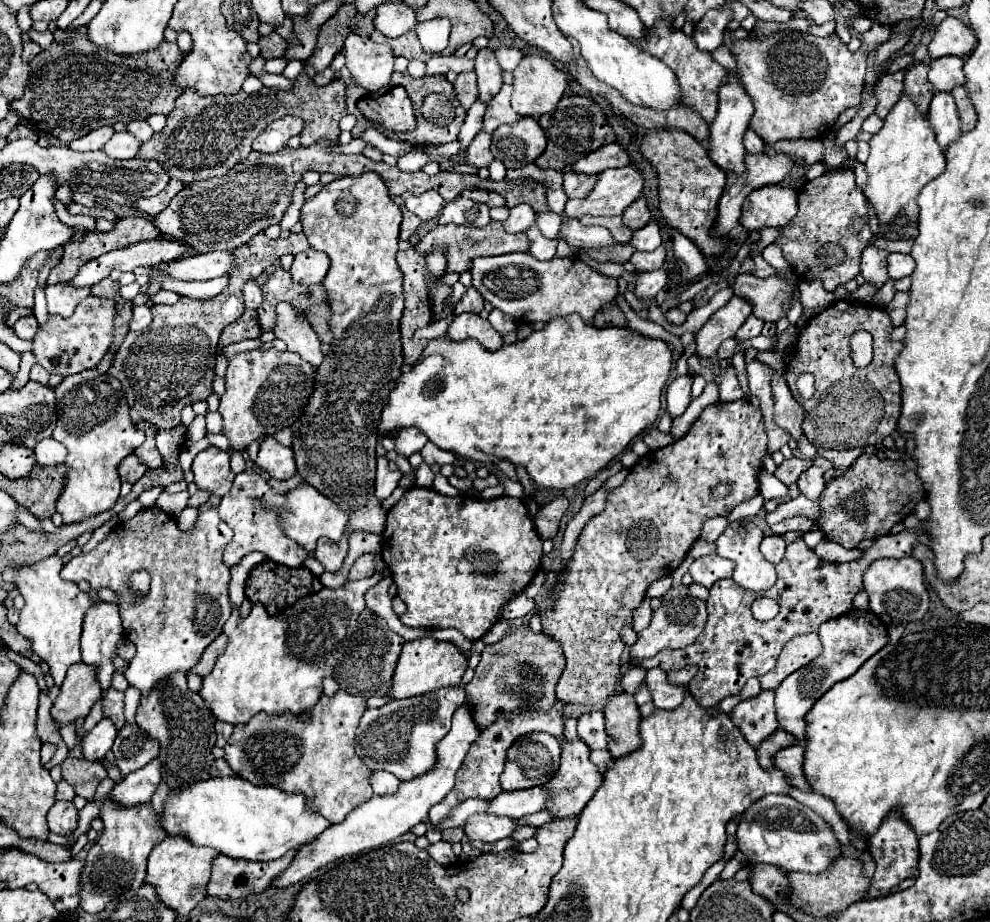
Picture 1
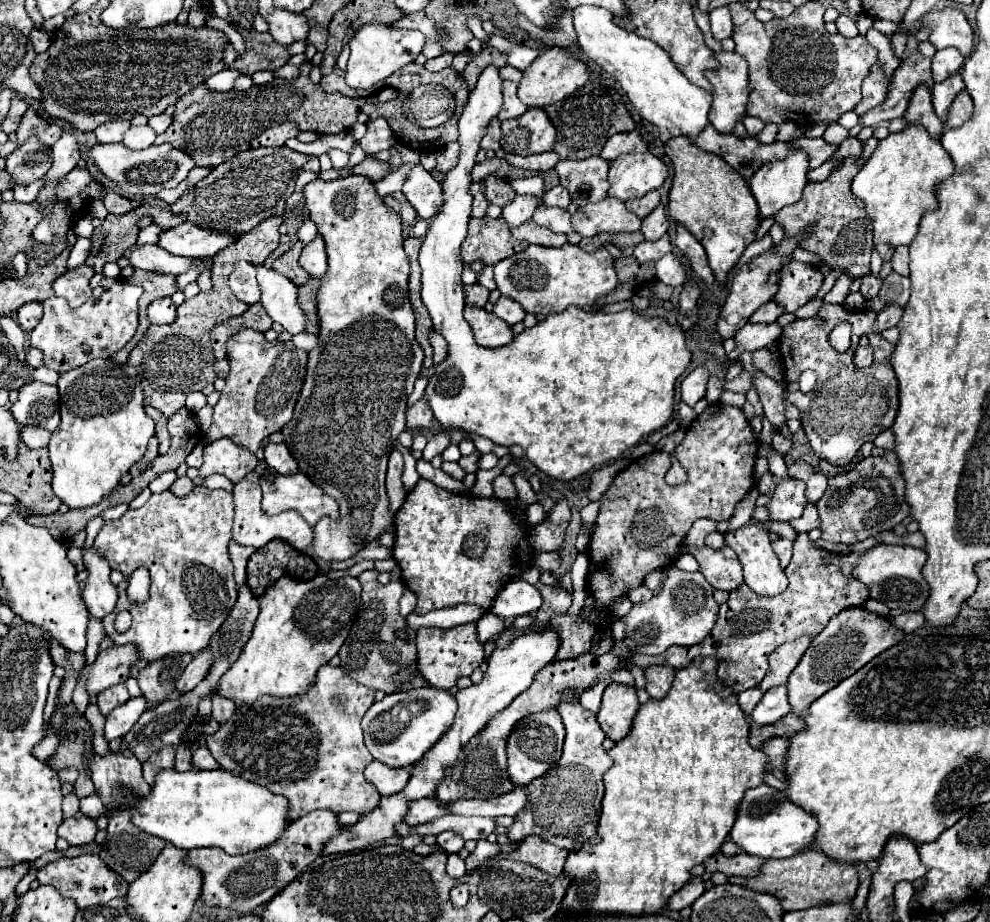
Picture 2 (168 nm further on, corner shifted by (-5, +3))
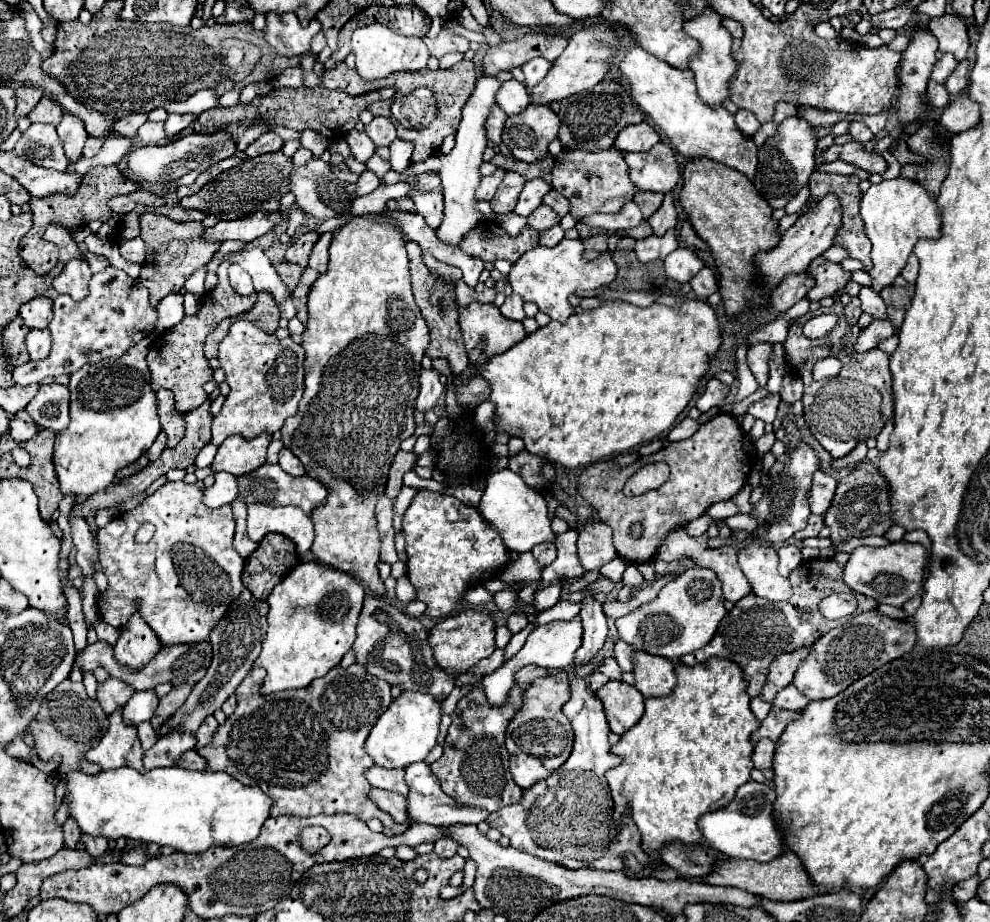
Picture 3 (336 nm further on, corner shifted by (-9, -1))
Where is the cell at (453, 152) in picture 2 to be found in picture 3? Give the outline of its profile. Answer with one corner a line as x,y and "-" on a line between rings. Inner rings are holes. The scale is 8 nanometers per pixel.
424,173
424,175
418,175
418,189
422,189
422,191
434,191
434,189
438,189
440,185
438,185
438,175
428,175
428,173

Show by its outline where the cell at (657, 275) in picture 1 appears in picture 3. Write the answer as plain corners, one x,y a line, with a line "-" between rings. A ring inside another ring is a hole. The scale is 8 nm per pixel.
678,247
664,259
666,277
676,283
688,283
706,263
690,247

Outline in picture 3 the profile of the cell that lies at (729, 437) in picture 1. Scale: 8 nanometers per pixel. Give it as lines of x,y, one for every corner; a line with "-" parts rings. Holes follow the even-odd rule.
720,413
712,421
700,425
700,429
692,437
672,441
658,453
640,457
632,465
618,467
612,459
590,465
580,475
578,493
590,501
590,505
596,509
596,517
608,527
612,527
614,547
618,555
624,561
636,565
652,559
656,555
658,545
672,529
684,527
688,521
704,515
710,505
724,499
732,499
752,473
754,461
758,459
754,449
754,443
738,427
734,415
-
656,461
666,461
670,465
670,479
656,491
648,491
640,497
626,497
622,493
626,479
632,477
640,467
-
638,521
644,525
644,533
640,539
632,539
630,527

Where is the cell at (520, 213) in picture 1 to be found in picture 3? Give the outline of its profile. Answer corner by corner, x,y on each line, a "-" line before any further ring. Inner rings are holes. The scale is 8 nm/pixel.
534,179
534,181
526,181
522,193
520,193
520,199
518,199
518,205
514,209
514,213
522,215
522,217
528,217
528,213
532,213
540,203
542,203
542,197
550,191
550,183
546,181
540,181
540,179

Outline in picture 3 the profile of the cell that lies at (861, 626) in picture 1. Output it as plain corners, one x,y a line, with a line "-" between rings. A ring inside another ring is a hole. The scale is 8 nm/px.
876,609
850,617
842,627
828,631
816,641
816,645
812,645
808,657
800,663
796,671
794,685
812,701
836,697
840,691
850,687
854,681
910,653
914,643
916,643
914,627
906,621
890,619

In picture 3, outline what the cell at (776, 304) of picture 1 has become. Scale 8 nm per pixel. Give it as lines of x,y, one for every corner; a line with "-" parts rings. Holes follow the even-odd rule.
824,257
814,259
812,265
808,267
808,273
816,279
814,289
810,289
808,295
806,295
810,301
820,301
824,297
836,295
852,279
852,273
844,271
840,263
832,263

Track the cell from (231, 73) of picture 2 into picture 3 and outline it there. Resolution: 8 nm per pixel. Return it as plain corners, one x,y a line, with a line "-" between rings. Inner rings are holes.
198,91
194,95
190,95
186,101
168,101
166,105
162,105
168,113
202,113
210,107
218,105
218,97
214,95
214,91

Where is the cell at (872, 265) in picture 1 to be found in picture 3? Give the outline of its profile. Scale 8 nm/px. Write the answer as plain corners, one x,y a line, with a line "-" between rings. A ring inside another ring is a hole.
862,287
858,299
862,301
862,311
868,313
872,319
886,319
886,303
872,287

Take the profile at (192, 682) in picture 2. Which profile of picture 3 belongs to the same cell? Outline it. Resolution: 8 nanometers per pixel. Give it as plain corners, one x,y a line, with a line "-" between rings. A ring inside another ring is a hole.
182,683
182,685
176,685
168,695
164,695
164,697
160,699
160,705
158,705
156,713
154,713
154,717
150,719
154,731
158,731
158,725
162,725
162,721
166,721
166,717
172,715
172,713
186,701
186,697
190,695
190,691
192,691
192,685
184,685
184,683

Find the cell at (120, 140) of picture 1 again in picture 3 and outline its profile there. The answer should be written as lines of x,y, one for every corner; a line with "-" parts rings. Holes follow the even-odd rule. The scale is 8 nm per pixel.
146,121
146,123
138,129
138,141
140,141
142,145
158,145
164,137
166,137
166,133
164,133
164,125
162,125
162,123

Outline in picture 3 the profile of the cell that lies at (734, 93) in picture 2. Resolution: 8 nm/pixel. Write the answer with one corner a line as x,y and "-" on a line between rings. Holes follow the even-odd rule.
704,9
700,15
696,15
694,19
688,19
684,21
684,29
686,33
696,39
700,43
700,51
690,59
690,71
694,73
696,77
696,87
698,87
698,95
710,105
710,107
716,107
716,105
722,105
728,97
730,97
730,77
734,75
736,71
736,61
732,59
732,53
730,53
730,45
732,45
732,37
730,33
726,31
726,27
722,25
722,15
718,15
714,9

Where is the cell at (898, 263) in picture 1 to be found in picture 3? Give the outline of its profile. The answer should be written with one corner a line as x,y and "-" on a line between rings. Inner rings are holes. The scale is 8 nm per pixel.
910,255
908,265
902,269
902,277
904,277
908,283
914,283
914,281
916,281
916,275
918,275
918,259
916,259
914,255

